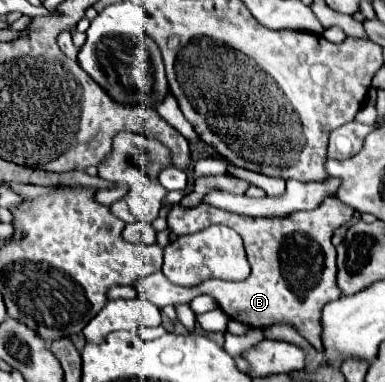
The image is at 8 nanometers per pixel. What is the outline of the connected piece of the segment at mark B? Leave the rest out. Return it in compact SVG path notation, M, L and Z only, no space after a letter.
M333 197L323 199L323 203L317 209L293 211L293 215L273 219L233 215L229 211L209 207L207 203L201 203L191 209L173 205L167 217L167 225L173 233L189 235L211 226L211 223L227 225L233 231L237 231L245 243L251 275L245 281L237 283L207 279L197 287L179 287L169 283L169 279L165 279L165 275L157 271L153 275L141 275L141 279L137 279L133 287L137 289L139 297L149 299L159 309L163 309L165 305L189 303L197 295L211 295L231 319L261 329L277 323L291 323L319 353L323 353L321 307L333 299L343 297L343 291L337 287L337 273L325 269L327 265L331 265L329 261L337 259L331 235L337 227L347 223L353 217L353 213L355 211L349 205Z

